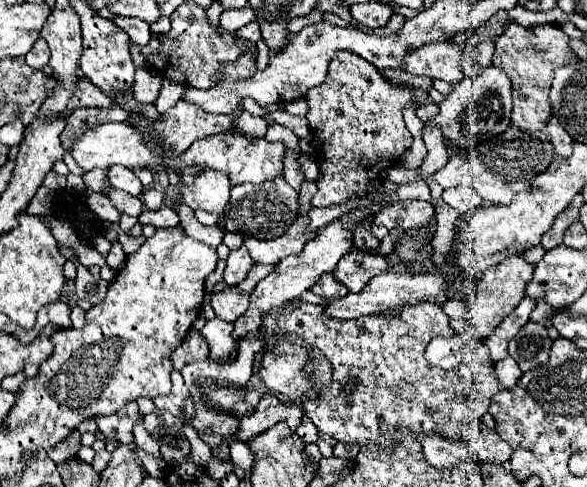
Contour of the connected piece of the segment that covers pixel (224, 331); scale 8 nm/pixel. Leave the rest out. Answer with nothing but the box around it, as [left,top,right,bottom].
[202,318,236,362]

